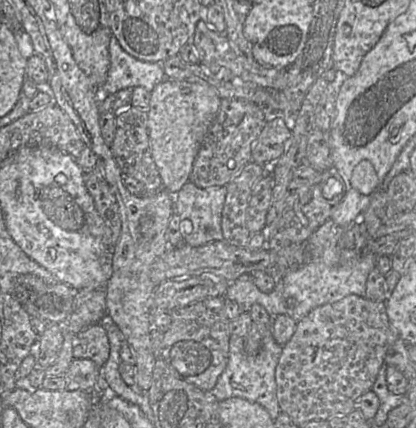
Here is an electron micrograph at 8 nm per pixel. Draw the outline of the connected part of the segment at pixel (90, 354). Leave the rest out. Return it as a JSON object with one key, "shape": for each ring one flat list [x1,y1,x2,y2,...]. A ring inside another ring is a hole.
{"shape":[[95,323,78,332,72,353,74,358,91,359,102,369,110,353,106,330,100,323]]}

